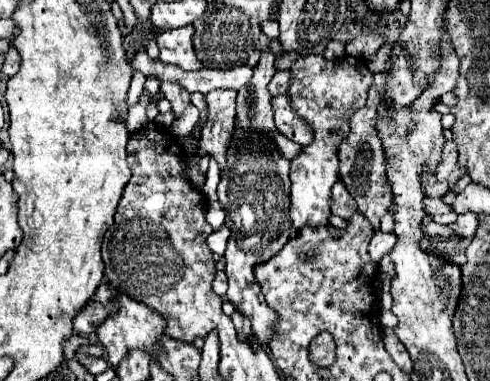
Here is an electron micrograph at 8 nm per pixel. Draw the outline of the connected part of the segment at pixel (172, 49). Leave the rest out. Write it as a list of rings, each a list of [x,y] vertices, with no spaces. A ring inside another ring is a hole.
[[[193,25],[175,29],[175,31],[163,31],[157,35],[157,43],[161,49],[159,59],[163,63],[171,63],[181,67],[183,71],[199,71],[203,69],[203,63],[195,55],[193,49]]]

